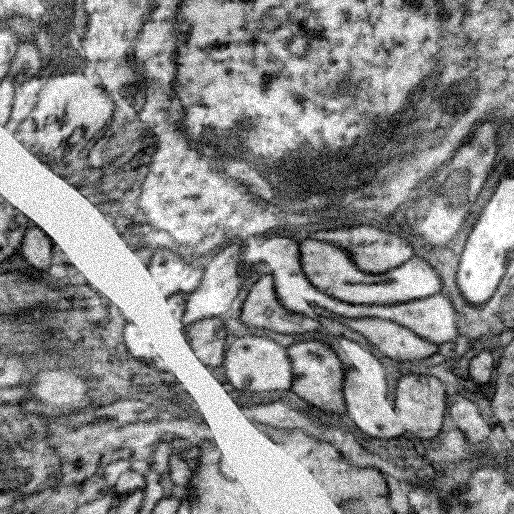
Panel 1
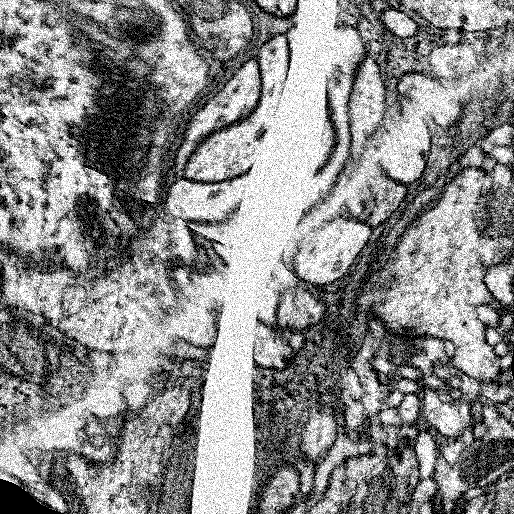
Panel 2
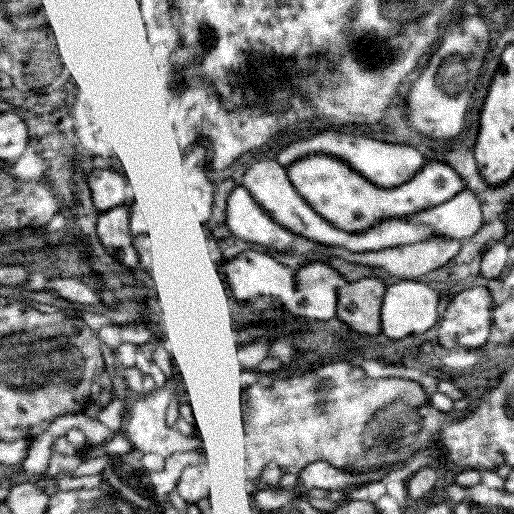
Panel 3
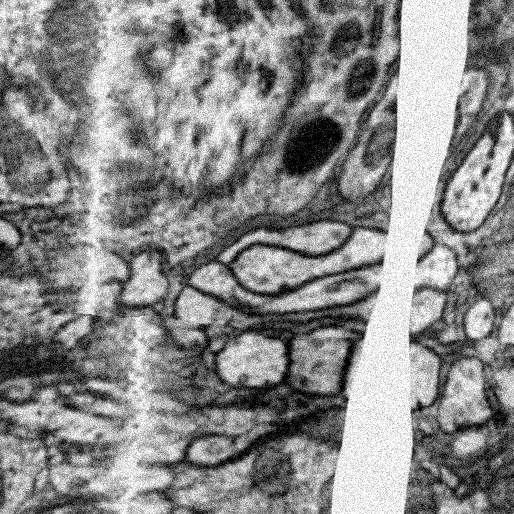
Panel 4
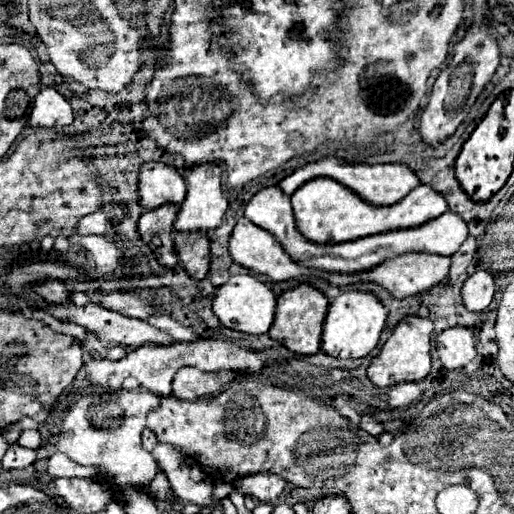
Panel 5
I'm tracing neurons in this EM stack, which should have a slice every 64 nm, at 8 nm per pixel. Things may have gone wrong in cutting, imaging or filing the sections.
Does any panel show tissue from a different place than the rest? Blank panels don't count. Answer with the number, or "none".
none

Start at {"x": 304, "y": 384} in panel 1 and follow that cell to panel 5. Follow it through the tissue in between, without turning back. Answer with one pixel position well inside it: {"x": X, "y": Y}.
{"x": 301, "y": 312}

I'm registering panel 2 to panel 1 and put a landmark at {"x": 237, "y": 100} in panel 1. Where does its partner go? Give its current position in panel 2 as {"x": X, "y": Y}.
{"x": 62, "y": 205}

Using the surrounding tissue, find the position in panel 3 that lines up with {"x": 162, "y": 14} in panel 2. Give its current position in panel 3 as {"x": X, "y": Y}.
{"x": 413, "y": 52}

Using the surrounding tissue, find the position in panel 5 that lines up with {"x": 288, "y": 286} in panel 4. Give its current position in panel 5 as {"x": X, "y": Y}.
{"x": 334, "y": 243}

